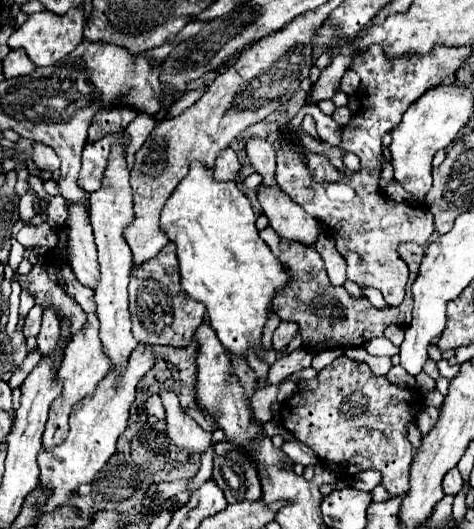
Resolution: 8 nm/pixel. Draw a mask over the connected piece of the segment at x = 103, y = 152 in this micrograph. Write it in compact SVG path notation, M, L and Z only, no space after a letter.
M126 130L114 132L110 136L104 136L96 142L88 142L84 146L84 154L82 154L82 170L78 176L78 186L84 188L86 192L96 192L102 186L102 178L104 178L104 168L108 168L108 160L110 160L110 150L114 144L122 144L124 150L128 150L130 144L130 136L126 134Z

